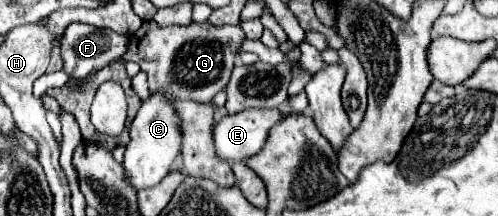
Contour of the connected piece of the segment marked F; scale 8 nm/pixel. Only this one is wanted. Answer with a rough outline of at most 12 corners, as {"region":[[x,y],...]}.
{"region":[[72,23],[60,39],[62,71],[88,77],[122,59],[128,37]]}

